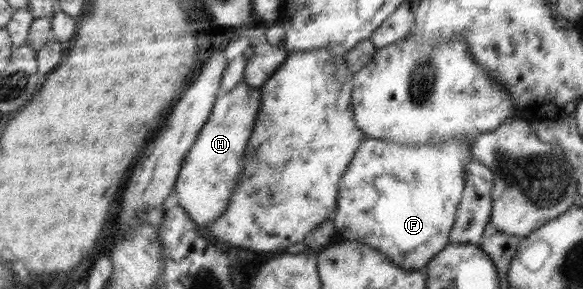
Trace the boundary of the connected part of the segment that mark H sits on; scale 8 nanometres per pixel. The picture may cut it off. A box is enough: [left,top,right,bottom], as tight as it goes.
[175,82,262,228]

